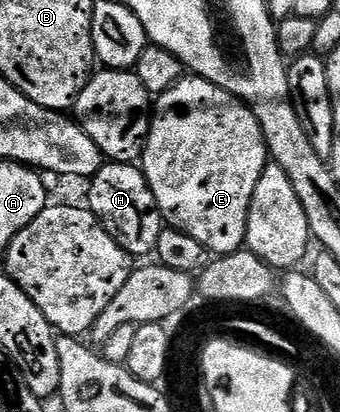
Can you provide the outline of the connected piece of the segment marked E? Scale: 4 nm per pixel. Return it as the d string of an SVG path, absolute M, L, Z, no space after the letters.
M185 74L155 100L152 125L144 142L144 176L158 201L165 224L190 233L194 241L202 241L213 256L233 255L245 246L254 185L258 185L258 177L262 177L262 169L269 161L268 146L252 108L202 76Z

